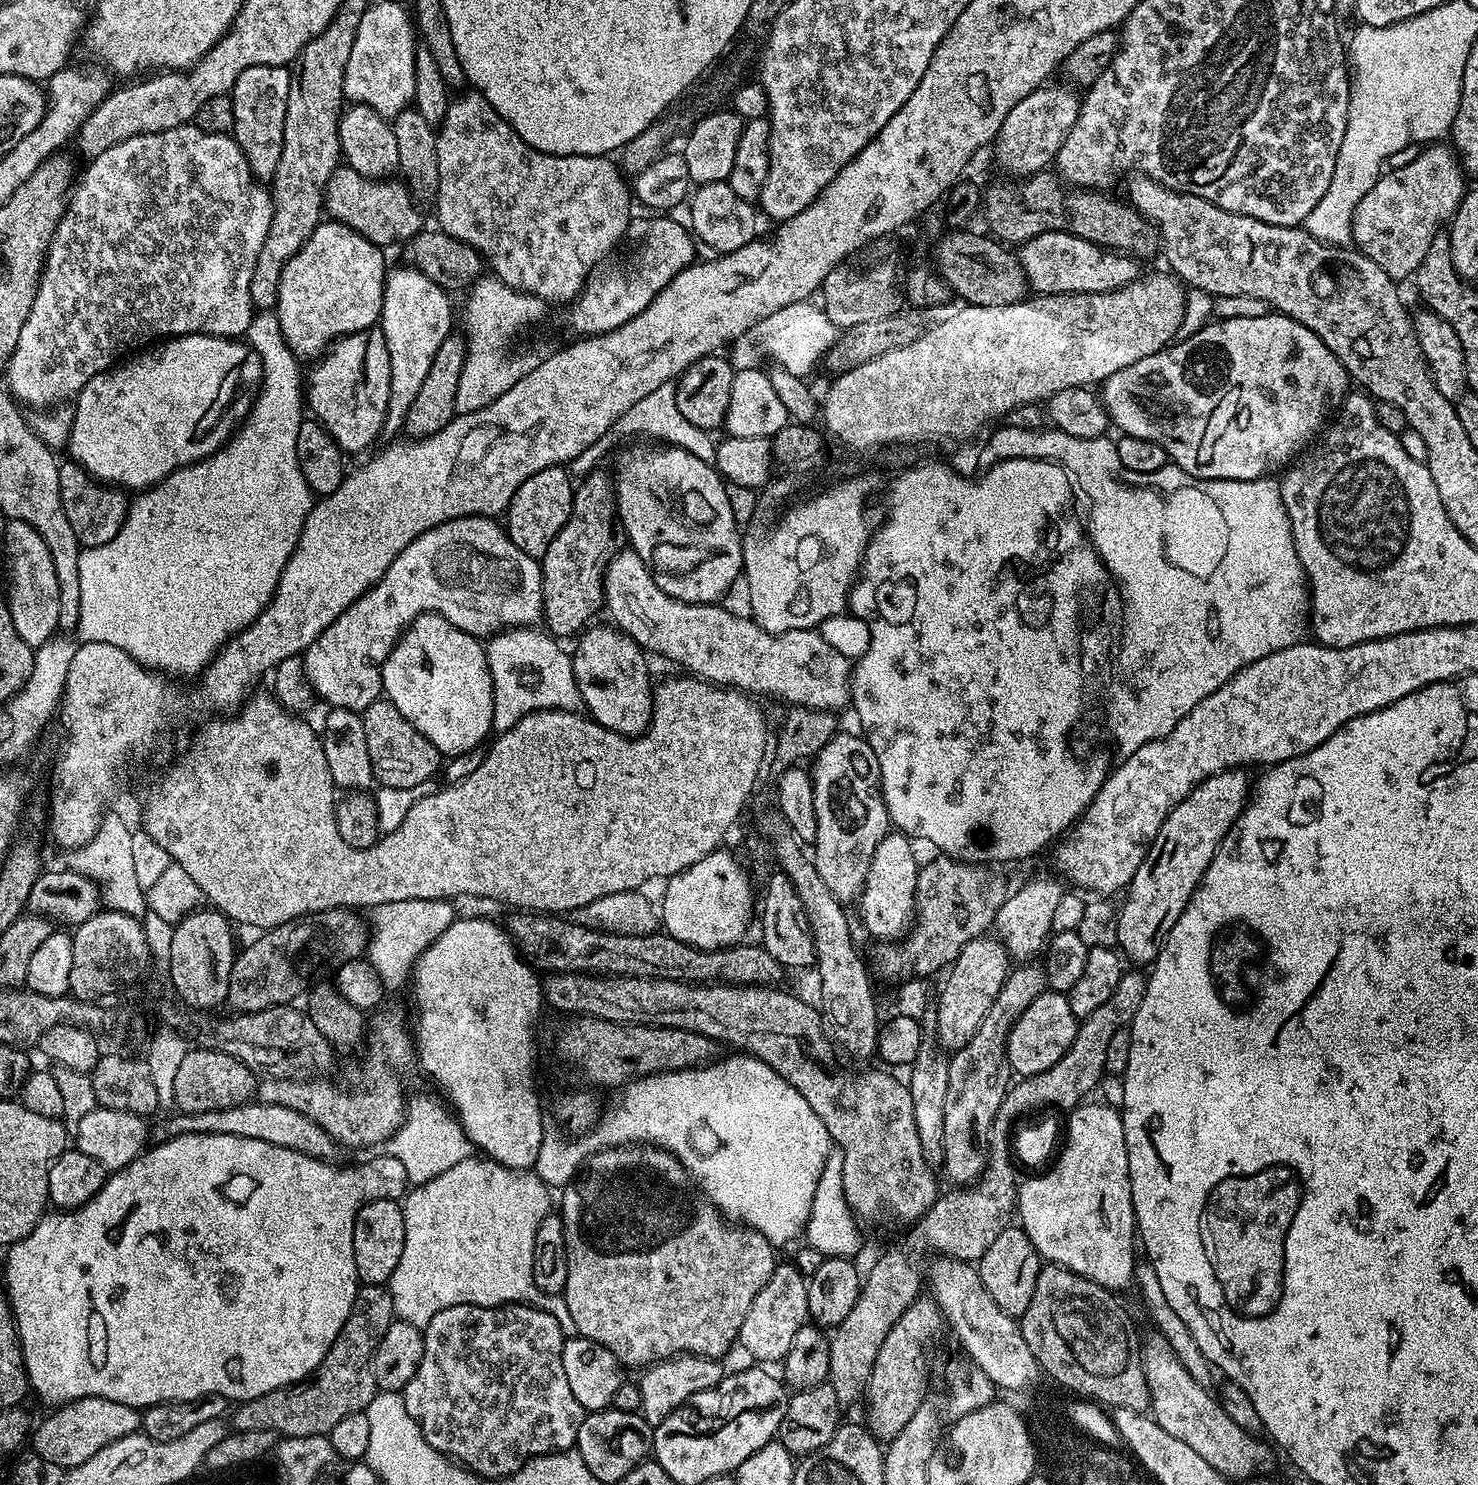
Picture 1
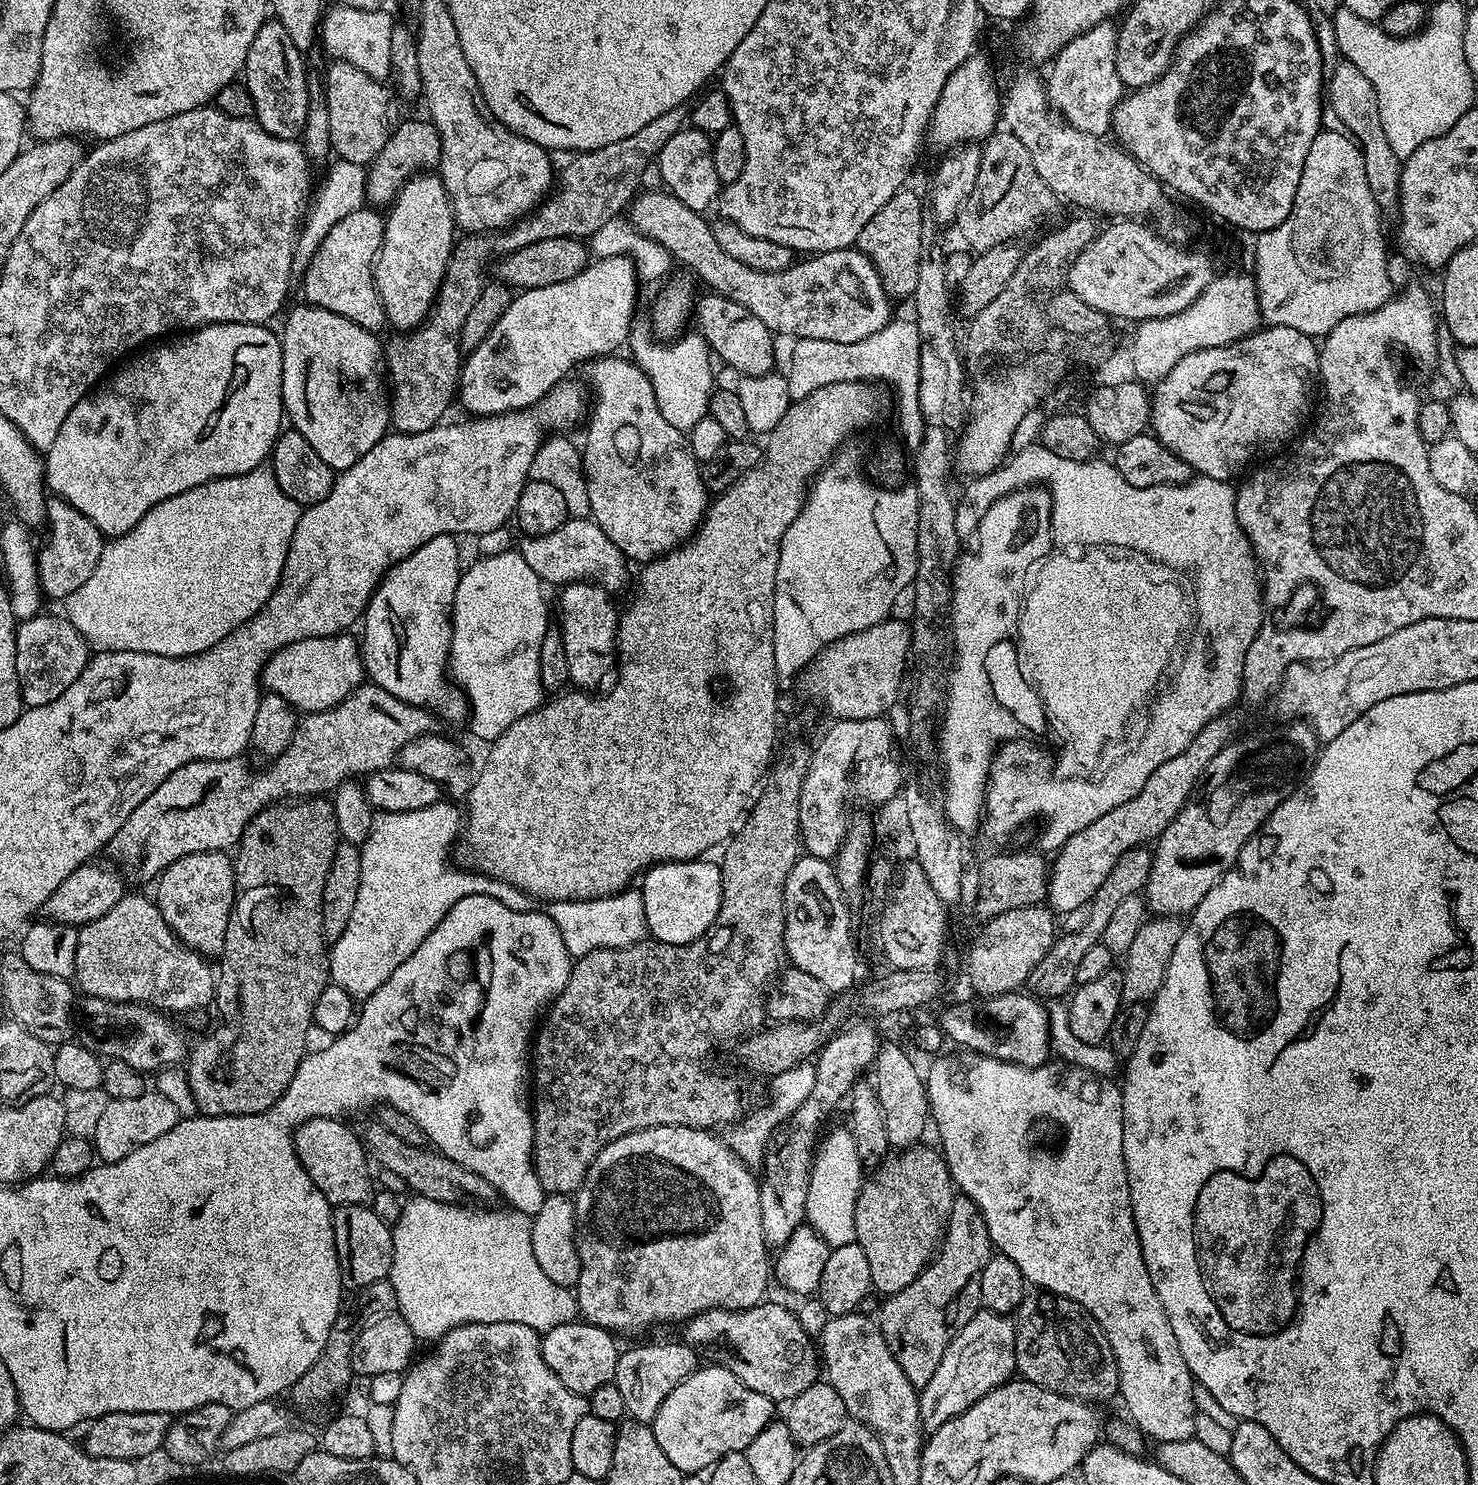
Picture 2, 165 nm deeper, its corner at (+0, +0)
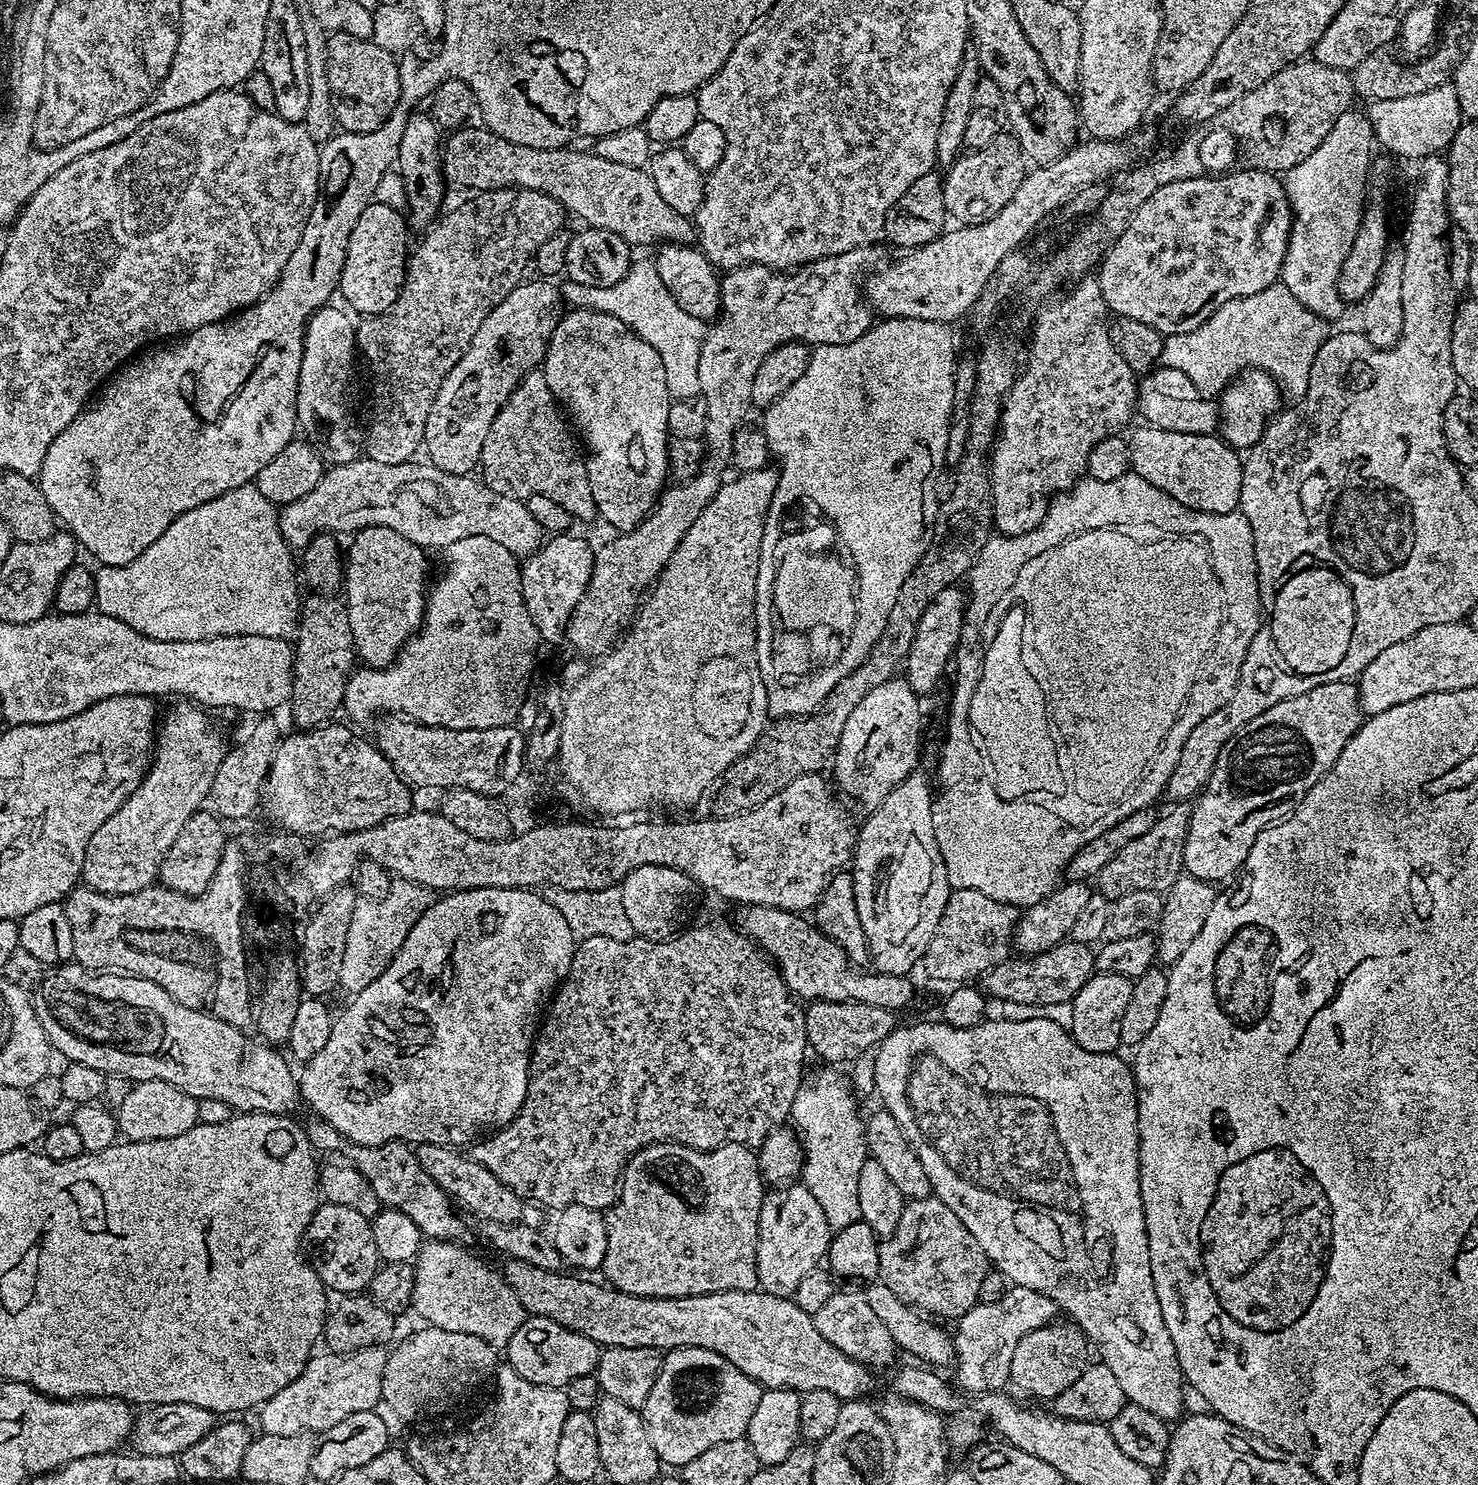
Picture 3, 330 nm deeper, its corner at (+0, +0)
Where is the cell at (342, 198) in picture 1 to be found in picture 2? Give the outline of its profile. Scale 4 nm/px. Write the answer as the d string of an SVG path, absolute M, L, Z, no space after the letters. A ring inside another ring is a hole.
M401 119L390 142L386 142L386 146L382 146L382 150L374 157L372 163L367 165L366 194L369 205L380 210L387 209L411 176L423 173L425 170L435 169L439 165L442 154L442 138L431 119L423 119Z

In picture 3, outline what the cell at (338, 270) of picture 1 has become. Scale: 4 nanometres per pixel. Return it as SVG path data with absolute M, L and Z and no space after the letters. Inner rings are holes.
M373 202L358 214L358 222L354 222L354 230L350 230L346 262L338 285L338 296L353 313L360 312L361 317L377 316L394 306L394 298L398 298L404 285L404 273L410 259L408 232L410 225L399 208Z

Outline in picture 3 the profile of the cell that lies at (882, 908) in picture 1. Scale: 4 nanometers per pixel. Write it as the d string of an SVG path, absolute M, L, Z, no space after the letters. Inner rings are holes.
M955 889L934 934L934 942L926 950L922 969L930 979L945 980L948 986L979 981L992 968L1005 963L1011 957L1008 955L1013 955L1016 924L1021 915L1021 909L998 902L982 894L982 890Z

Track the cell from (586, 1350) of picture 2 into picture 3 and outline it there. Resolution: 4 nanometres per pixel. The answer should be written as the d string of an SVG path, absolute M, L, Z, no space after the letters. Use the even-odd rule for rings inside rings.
M529 1315L519 1330L509 1338L507 1367L513 1368L526 1382L547 1388L567 1389L570 1382L595 1373L600 1362L601 1345L550 1318Z

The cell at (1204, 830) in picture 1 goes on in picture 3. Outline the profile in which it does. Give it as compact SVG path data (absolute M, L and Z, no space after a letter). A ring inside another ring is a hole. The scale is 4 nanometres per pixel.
M1346 680L1314 686L1314 690L1286 698L1246 722L1222 746L1210 782L1192 804L1183 871L1205 882L1235 877L1243 869L1254 838L1299 806L1305 794L1338 762L1338 754L1361 723L1357 685Z

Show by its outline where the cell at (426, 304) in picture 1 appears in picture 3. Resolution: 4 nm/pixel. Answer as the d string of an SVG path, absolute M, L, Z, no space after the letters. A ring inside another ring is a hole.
M420 110L409 115L406 130L402 134L402 146L398 146L395 167L404 183L406 219L409 225L413 229L427 229L441 215L440 203L444 200L446 189L442 167L442 129L427 111Z

